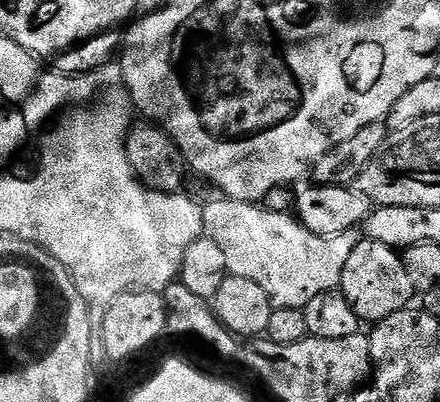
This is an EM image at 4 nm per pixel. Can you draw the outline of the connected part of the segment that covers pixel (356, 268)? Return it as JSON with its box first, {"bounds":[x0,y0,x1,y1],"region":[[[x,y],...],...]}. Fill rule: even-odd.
{"bounds":[340,239,416,323],"region":[[[364,239],[348,255],[348,263],[344,263],[344,275],[340,291],[352,303],[352,311],[356,311],[359,322],[377,323],[388,319],[388,315],[396,315],[396,311],[407,308],[410,301],[415,300],[416,290],[412,279],[408,279],[408,271],[402,262],[402,253],[390,249],[384,243],[376,243]]]}

